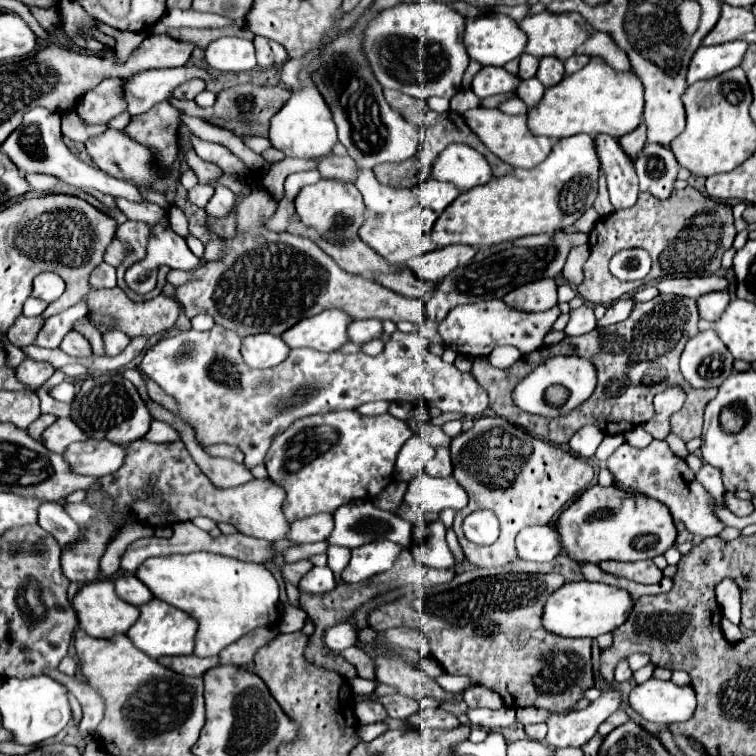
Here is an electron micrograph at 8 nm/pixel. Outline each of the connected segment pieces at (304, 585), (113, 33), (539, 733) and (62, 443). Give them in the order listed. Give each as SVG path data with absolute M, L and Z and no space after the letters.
M317 566L311 568L299 582L299 588L303 592L311 592L311 594L321 594L321 592L329 592L335 588L335 578L333 572L327 566Z
M97 22L97 26L101 28L101 32L103 34L107 34L107 36L111 36L111 38L115 38L115 56L117 56L117 60L119 62L125 62L127 58L129 58L129 54L145 40L145 36L147 34L139 34L139 32L119 32L119 30L115 30L115 28L111 28L111 26L105 26L105 24L101 24L101 22Z
M529 724L529 726L525 726L525 734L527 734L527 738L531 738L531 740L543 742L545 736L547 736L547 726L545 726L545 724Z
M59 418L55 424L51 424L43 432L43 444L51 452L59 452L59 454L63 454L69 444L79 442L79 440L87 440L87 438L89 436L71 418Z

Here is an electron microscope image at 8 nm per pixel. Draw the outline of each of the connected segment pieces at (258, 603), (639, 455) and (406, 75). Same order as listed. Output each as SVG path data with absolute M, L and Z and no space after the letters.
M211 552L171 554L149 558L135 576L147 584L155 598L173 604L199 622L195 638L195 656L217 656L223 648L261 626L277 626L279 586L263 564L243 562Z
M653 440L647 448L633 448L629 444L621 444L609 458L607 468L615 476L615 480L627 488L643 492L663 504L669 506L675 520L681 520L689 532L701 538L718 536L725 528L709 510L711 498L709 492L697 482L695 474L689 470L685 460L677 458L665 440Z
M403 2L381 10L373 20L369 20L363 46L371 68L383 88L399 90L421 100L427 100L431 96L451 100L461 90L461 78L469 66L469 56L463 48L463 28L465 18L441 2Z

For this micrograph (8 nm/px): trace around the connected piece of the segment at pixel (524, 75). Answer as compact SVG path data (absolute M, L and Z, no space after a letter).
M521 54L521 58L519 58L519 76L521 76L521 80L533 78L537 68L539 68L539 58L535 58L531 54Z

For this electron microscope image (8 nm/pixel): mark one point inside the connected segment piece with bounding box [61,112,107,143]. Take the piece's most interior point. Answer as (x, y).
(72, 126)

